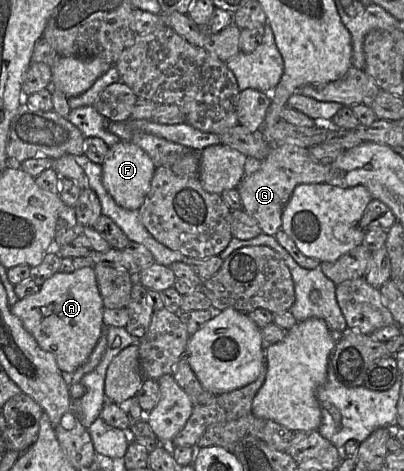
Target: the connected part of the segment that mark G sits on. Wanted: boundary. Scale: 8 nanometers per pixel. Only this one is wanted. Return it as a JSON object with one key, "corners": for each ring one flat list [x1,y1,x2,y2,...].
{"corners":[[290,144,272,145,272,150,252,175,245,176,237,190,243,210,255,219,262,233,274,236,282,227,282,213,294,189,303,184,324,184,335,177,331,164,317,163,308,149]]}

